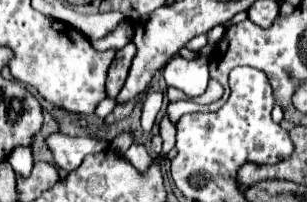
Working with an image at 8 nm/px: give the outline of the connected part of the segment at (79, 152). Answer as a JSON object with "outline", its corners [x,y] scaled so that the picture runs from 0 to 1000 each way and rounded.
{"outline":[[[163,658],[150,678],[150,718],[176,767],[176,797],[195,837],[241,847],[287,757],[339,748],[352,698],[313,678],[235,678],[215,658]]]}

